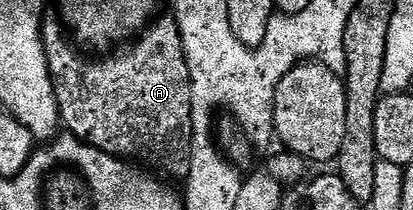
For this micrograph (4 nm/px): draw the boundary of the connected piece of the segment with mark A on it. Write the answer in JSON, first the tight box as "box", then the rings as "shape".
{"box":[41,18,193,182],"shape":[[[172,18],[160,20],[150,23],[136,37],[132,45],[134,48],[130,52],[117,50],[112,54],[102,55],[105,56],[102,60],[88,60],[85,56],[77,56],[78,45],[67,35],[67,29],[60,19],[46,19],[41,25],[41,37],[64,131],[76,136],[84,144],[94,144],[112,156],[140,162],[146,169],[162,177],[174,176],[177,182],[181,182],[191,170],[193,95],[177,21]]]}

